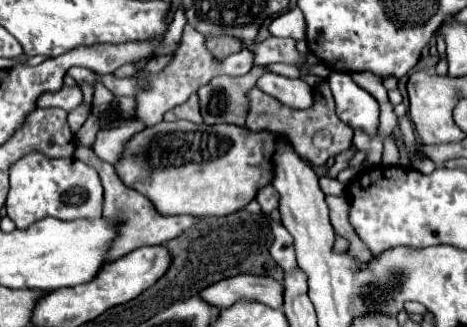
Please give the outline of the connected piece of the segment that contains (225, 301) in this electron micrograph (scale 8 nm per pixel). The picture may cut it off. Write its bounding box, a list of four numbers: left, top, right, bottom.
[199,275,283,309]

